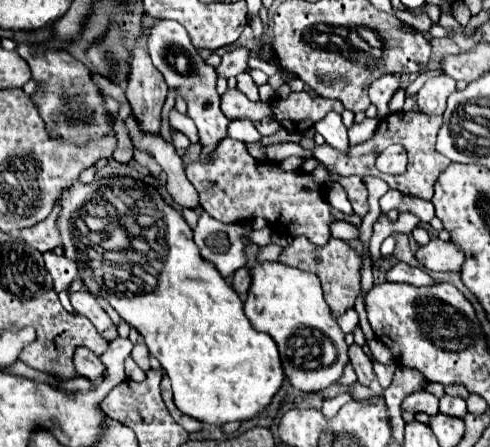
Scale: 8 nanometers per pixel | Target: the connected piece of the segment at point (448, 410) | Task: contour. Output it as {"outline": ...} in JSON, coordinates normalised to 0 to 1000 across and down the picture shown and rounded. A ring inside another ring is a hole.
{"outline":[[[908,881],[900,890],[900,899],[896,899],[896,922],[945,935],[949,922],[953,922],[953,904],[949,904],[949,895],[941,886],[916,886],[916,881]]]}

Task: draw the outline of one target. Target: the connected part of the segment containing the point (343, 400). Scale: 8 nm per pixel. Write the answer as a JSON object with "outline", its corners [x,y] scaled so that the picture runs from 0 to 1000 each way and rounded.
{"outline":[[[700,877],[700,881],[684,886],[684,890],[667,890],[667,895],[659,895],[655,919],[667,937],[682,935],[684,922],[688,922],[700,904],[708,904],[712,895],[720,895],[720,886],[716,886],[712,877]]]}

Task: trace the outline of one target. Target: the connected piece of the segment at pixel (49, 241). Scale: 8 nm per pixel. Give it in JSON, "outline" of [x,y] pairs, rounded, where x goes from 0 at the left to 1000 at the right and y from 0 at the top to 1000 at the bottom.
{"outline":[[[108,465],[104,483],[100,483],[92,497],[84,497],[84,501],[76,501],[76,506],[67,506],[67,510],[43,515],[43,532],[47,532],[55,546],[63,546],[67,555],[84,559],[84,564],[108,559],[112,550],[124,550],[120,519],[116,519],[116,510],[112,510],[112,483],[116,483],[116,479],[120,479],[120,465]]]}

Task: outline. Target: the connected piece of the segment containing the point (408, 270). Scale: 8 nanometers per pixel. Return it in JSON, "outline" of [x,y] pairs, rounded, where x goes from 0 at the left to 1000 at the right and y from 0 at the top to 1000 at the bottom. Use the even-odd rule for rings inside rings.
{"outline":[[[810,586],[802,591],[802,600],[790,604],[790,626],[794,631],[827,631],[839,640],[880,640],[892,635],[892,626],[884,626],[867,604]]]}

